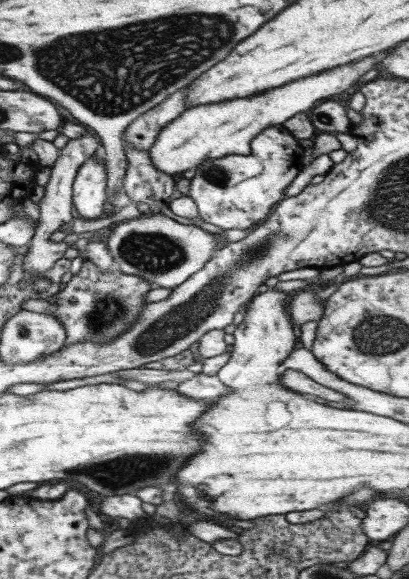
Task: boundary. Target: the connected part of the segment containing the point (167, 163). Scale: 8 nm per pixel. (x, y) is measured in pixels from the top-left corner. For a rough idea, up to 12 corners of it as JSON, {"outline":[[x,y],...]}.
{"outline":[[386,54],[190,107],[147,149],[178,178],[346,91]]}

